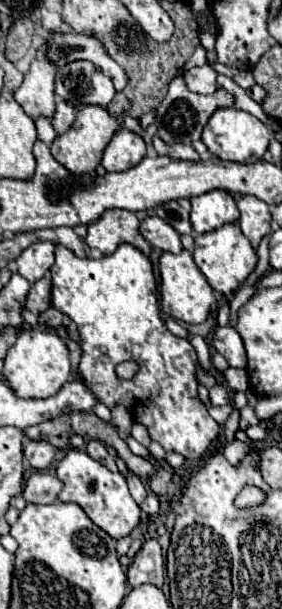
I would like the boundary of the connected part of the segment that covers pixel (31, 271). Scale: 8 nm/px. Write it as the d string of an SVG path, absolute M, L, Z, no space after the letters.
M35 242L31 244L19 258L17 258L17 272L27 280L27 282L37 282L43 278L43 274L53 266L53 256L55 244L51 242Z

